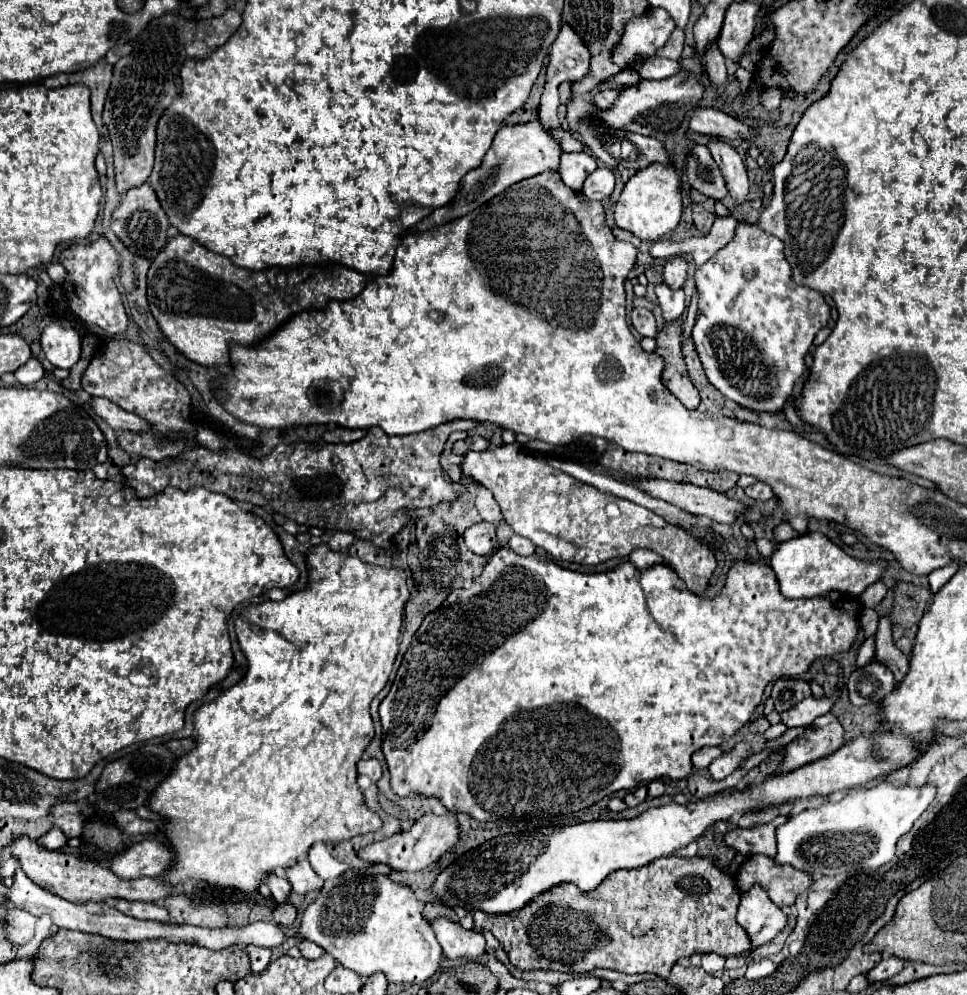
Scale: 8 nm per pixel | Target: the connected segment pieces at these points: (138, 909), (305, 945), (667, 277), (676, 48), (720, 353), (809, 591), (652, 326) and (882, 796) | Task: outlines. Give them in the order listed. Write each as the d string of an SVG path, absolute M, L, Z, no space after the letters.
M112 900L114 908L120 910L122 914L128 914L132 918L142 918L142 920L168 920L166 908L156 906L154 902L130 902L130 900Z
M308 940L300 942L298 948L300 948L300 952L302 952L302 958L306 958L306 960L316 960L316 958L320 958L320 956L324 954L322 948L318 948L316 944L310 944Z
M672 256L668 258L664 266L664 282L670 288L682 288L688 278L688 262L682 256Z
M676 28L676 30L674 30L674 36L666 42L666 48L662 48L660 56L672 58L672 60L680 60L682 48L684 48L684 32L682 32L680 28Z
M740 222L734 238L718 250L694 274L700 294L698 316L692 328L692 338L706 370L708 382L746 410L754 412L784 412L786 402L794 396L794 386L806 370L806 354L814 336L828 326L830 308L818 290L806 288L792 280L792 268L784 258L784 244L776 236L762 232L756 224Z
M808 532L804 536L796 536L788 542L782 542L778 550L770 558L770 566L776 572L780 592L784 598L812 598L822 596L830 590L846 592L852 596L860 596L870 584L878 582L880 576L888 570L886 560L866 562L848 556L840 546L836 546L828 536L818 532Z
M634 308L634 310L630 312L630 318L632 318L632 326L634 326L642 336L654 338L654 336L658 334L658 330L656 330L656 320L654 320L654 316L652 316L650 310L646 310L646 308Z
M880 782L874 788L854 788L840 802L826 802L820 808L800 812L782 824L776 832L778 864L790 864L810 874L834 876L836 864L856 864L862 868L880 868L894 858L896 842L906 834L922 812L932 804L936 786L896 786Z

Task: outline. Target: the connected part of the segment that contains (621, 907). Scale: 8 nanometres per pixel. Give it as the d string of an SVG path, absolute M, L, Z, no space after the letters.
M668 856L648 864L646 868L614 872L592 892L582 892L574 884L558 884L536 896L522 910L510 914L486 914L478 910L474 912L474 924L476 928L490 930L506 950L512 966L520 970L546 968L582 974L596 968L608 968L624 974L652 972L668 978L672 966L680 958L706 952L738 956L752 950L748 932L734 918L738 900L740 890L734 878L726 874L714 858Z

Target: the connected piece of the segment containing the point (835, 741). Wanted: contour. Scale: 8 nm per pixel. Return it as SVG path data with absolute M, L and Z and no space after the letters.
M828 712L816 718L798 740L786 746L784 762L778 772L790 772L792 768L800 768L808 762L824 758L834 750L838 750L842 744L844 744L844 728L836 720L836 716Z

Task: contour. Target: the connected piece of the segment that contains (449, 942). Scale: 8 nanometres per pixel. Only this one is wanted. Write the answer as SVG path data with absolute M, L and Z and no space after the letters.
M446 916L432 920L432 930L444 950L446 958L478 958L486 950L486 940L482 932L466 930L458 922L452 922Z

